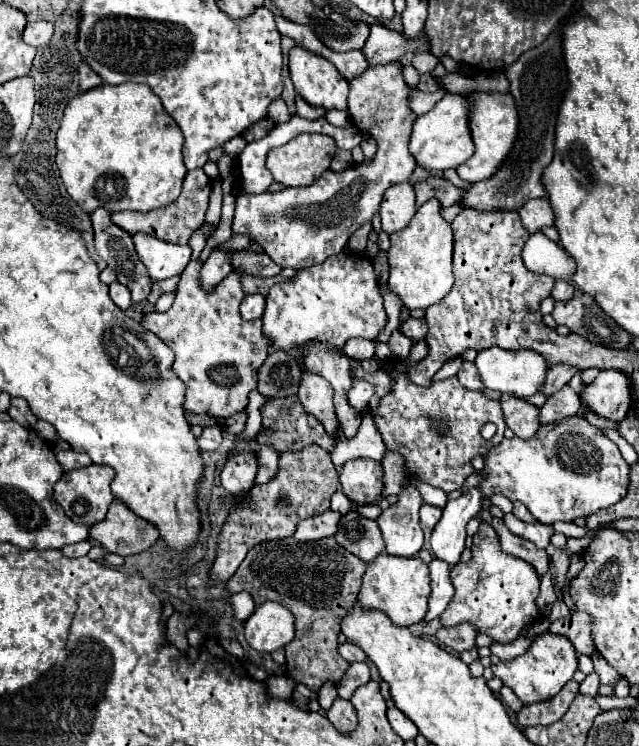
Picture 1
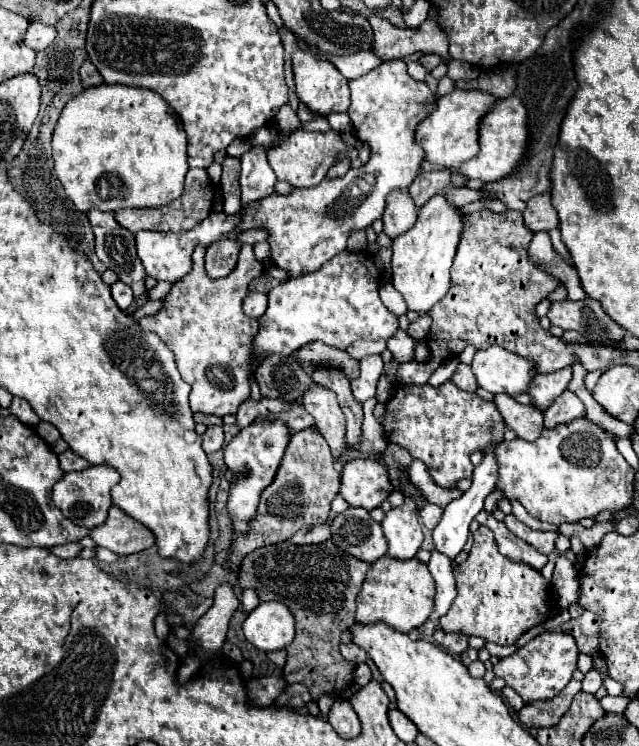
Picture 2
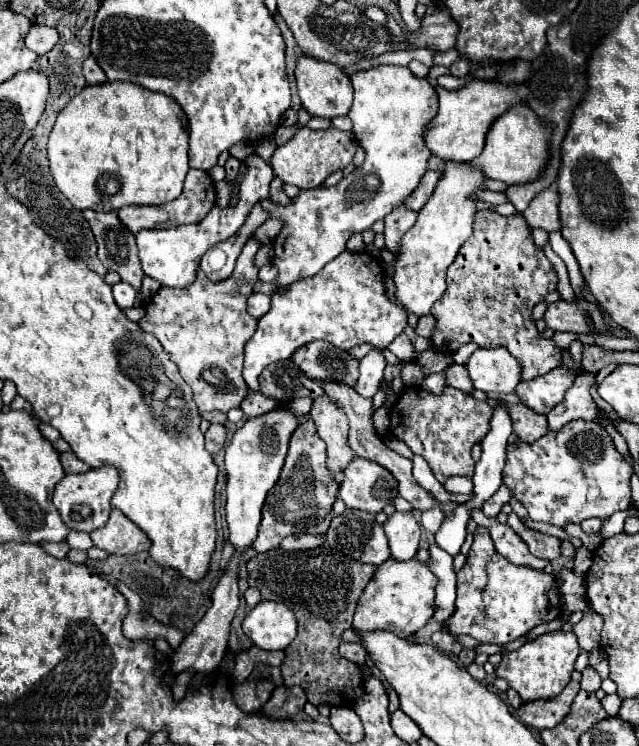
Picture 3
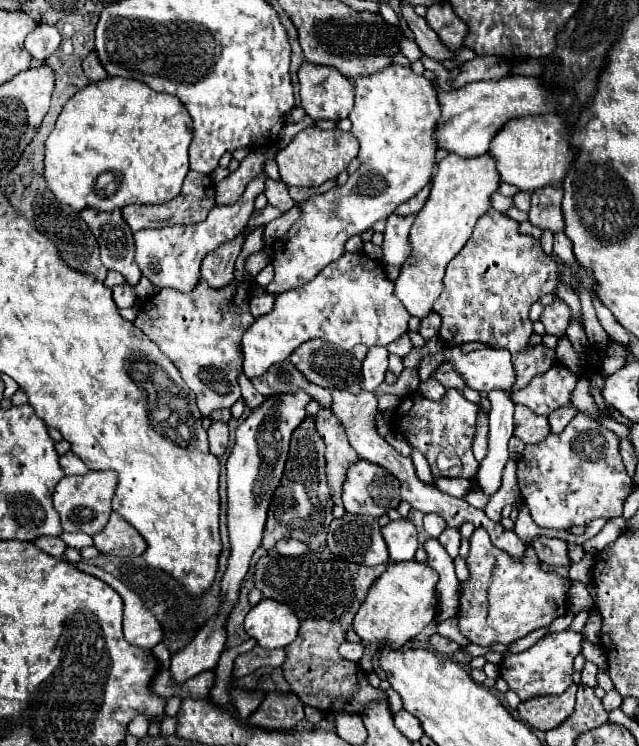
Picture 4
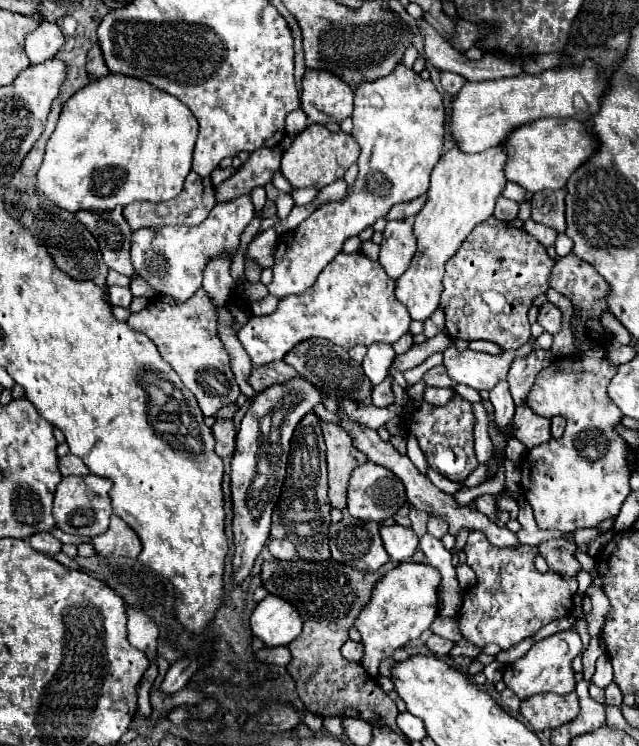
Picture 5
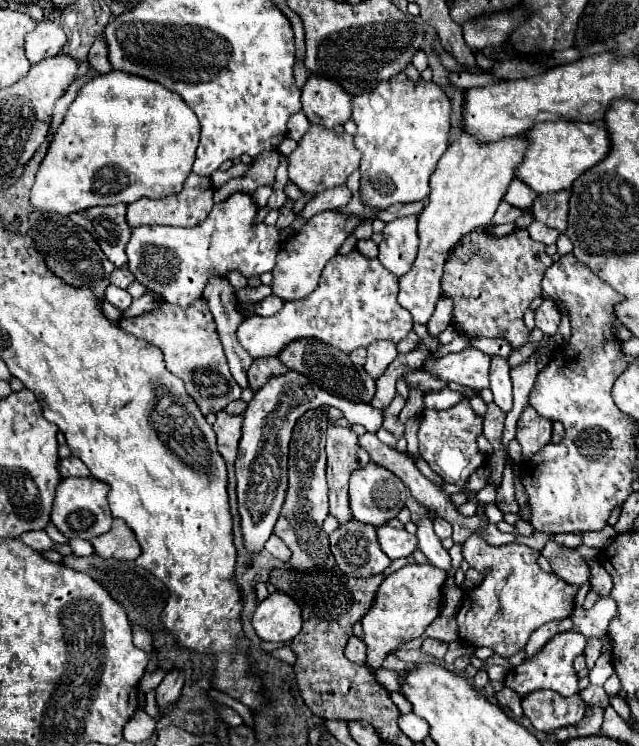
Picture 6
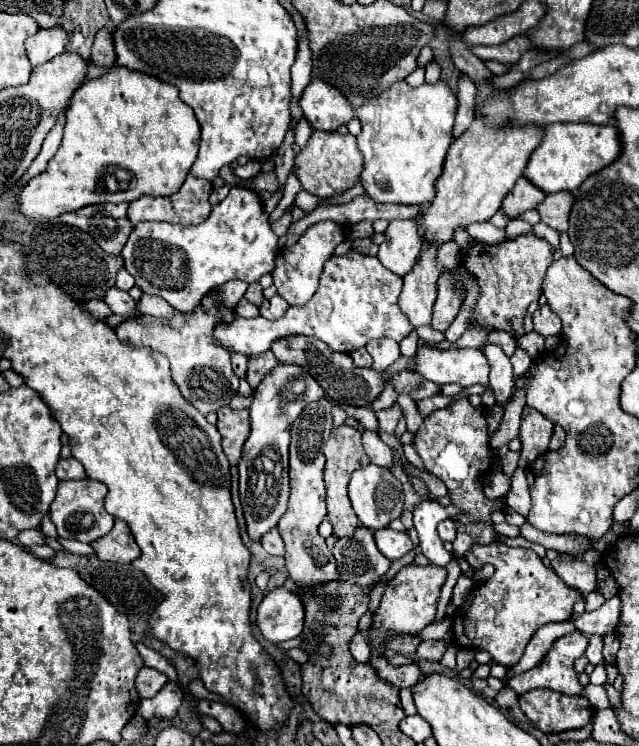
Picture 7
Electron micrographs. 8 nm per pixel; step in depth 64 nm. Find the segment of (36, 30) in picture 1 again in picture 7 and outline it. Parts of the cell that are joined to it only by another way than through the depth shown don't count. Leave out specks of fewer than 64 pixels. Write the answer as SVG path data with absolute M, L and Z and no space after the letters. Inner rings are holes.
M60 26L40 28L34 36L26 40L26 54L30 58L30 64L38 66L62 54L66 50L66 44L68 44L68 34Z

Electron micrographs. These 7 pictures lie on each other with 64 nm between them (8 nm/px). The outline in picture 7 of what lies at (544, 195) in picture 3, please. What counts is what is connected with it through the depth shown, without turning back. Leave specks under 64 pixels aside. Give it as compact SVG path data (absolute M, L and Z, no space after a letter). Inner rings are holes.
M572 192L546 194L546 200L542 200L542 204L538 204L538 214L540 214L542 222L556 228L558 232L566 232L572 200L574 200Z

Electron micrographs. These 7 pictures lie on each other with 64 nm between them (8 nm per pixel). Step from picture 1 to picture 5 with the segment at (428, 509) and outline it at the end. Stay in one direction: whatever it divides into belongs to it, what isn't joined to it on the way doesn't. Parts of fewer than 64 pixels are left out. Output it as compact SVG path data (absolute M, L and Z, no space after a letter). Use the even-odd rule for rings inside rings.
M430 516L430 518L428 518L428 532L430 532L434 538L440 538L440 536L444 536L444 534L448 532L448 524L446 524L444 520L438 520L438 518Z

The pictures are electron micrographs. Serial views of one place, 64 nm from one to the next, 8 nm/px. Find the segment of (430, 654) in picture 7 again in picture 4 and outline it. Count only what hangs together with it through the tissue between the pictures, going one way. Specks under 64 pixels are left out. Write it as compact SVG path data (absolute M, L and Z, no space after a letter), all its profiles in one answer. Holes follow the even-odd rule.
M432 634L430 636L430 644L442 656L450 656L450 654L454 654L454 652L460 650L460 646L456 642L452 642L452 640L448 640L448 638L440 636L440 634Z

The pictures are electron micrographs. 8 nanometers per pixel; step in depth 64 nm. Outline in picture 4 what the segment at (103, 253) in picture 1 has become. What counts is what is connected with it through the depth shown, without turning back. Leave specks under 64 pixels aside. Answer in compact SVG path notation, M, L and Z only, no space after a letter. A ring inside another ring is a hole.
M82 210L82 220L90 226L100 244L100 260L108 270L120 272L132 286L138 284L142 272L134 262L134 238L130 226L122 220L120 210L100 212Z

